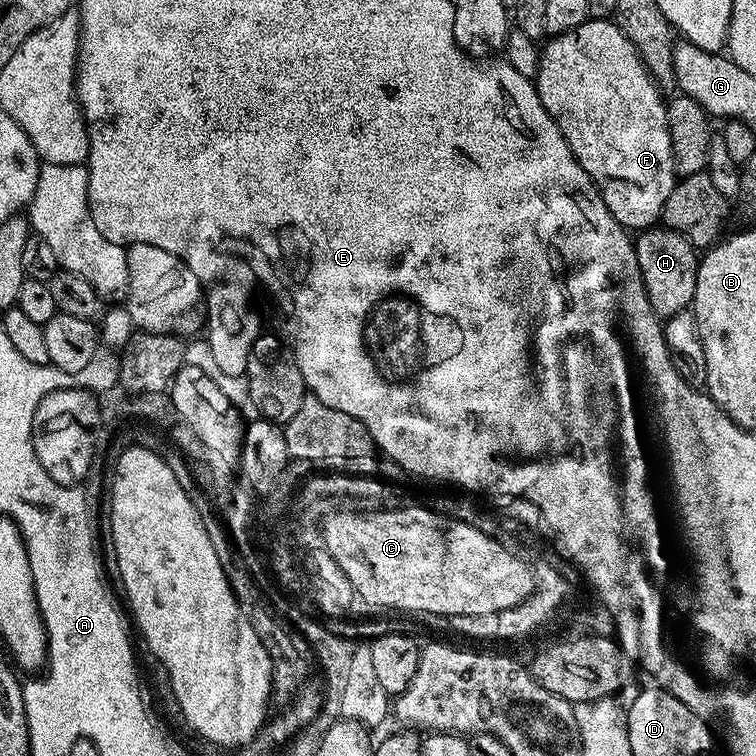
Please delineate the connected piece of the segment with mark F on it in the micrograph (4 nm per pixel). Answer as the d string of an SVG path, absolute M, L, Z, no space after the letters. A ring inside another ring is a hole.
M590 18L582 26L553 35L551 39L540 48L540 61L534 77L542 106L550 118L554 118L574 158L596 183L600 197L617 222L625 230L651 229L655 225L652 223L663 217L666 198L670 198L678 177L669 144L668 110L656 85L648 78L639 52L611 19Z

